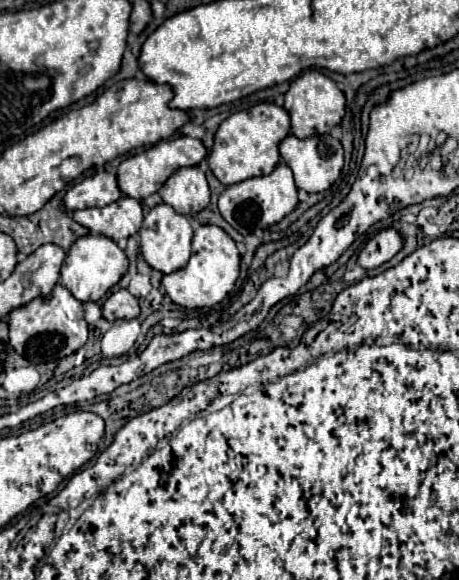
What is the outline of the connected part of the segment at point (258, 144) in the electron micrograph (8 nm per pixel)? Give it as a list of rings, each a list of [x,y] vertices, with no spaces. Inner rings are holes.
[[[262,102],[252,106],[250,110],[242,110],[226,118],[216,136],[214,136],[214,148],[208,156],[210,170],[222,184],[236,184],[248,178],[264,176],[274,170],[280,162],[278,144],[290,134],[290,116],[284,108]]]

